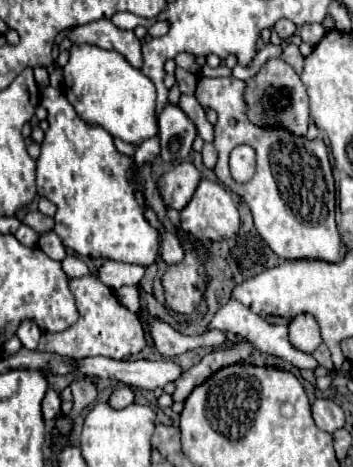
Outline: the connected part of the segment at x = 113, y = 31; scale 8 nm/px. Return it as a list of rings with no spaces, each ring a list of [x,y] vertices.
[[[100,19],[94,23],[74,27],[68,37],[74,45],[92,43],[102,49],[114,49],[132,67],[136,67],[136,69],[142,67],[142,41],[132,31],[122,31],[122,29],[114,27],[110,19]]]

